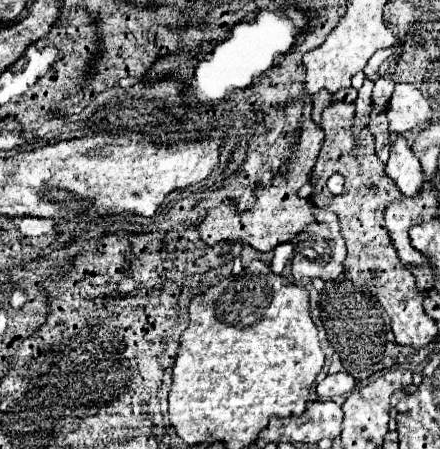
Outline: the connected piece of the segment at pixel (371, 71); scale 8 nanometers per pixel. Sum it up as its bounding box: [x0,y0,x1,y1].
[364,41,400,82]

